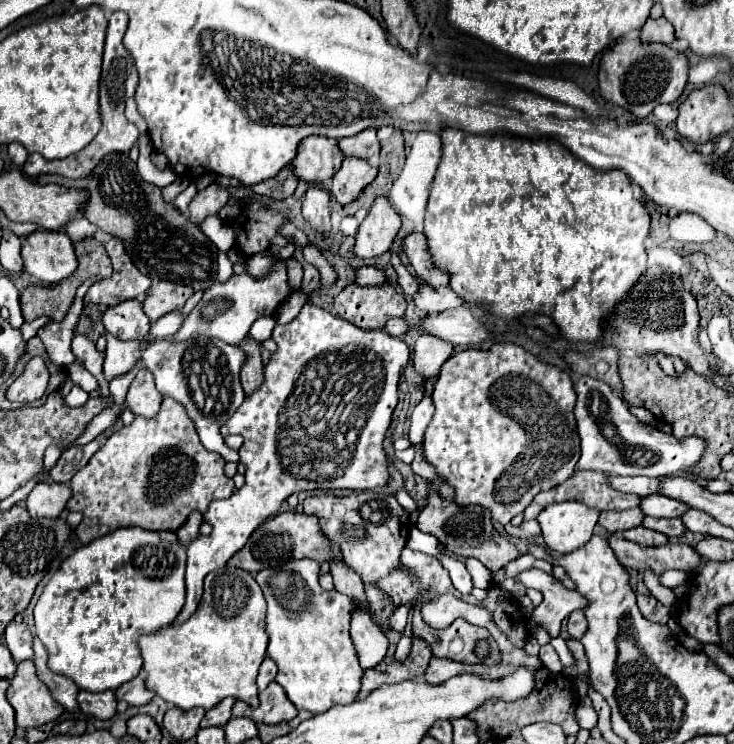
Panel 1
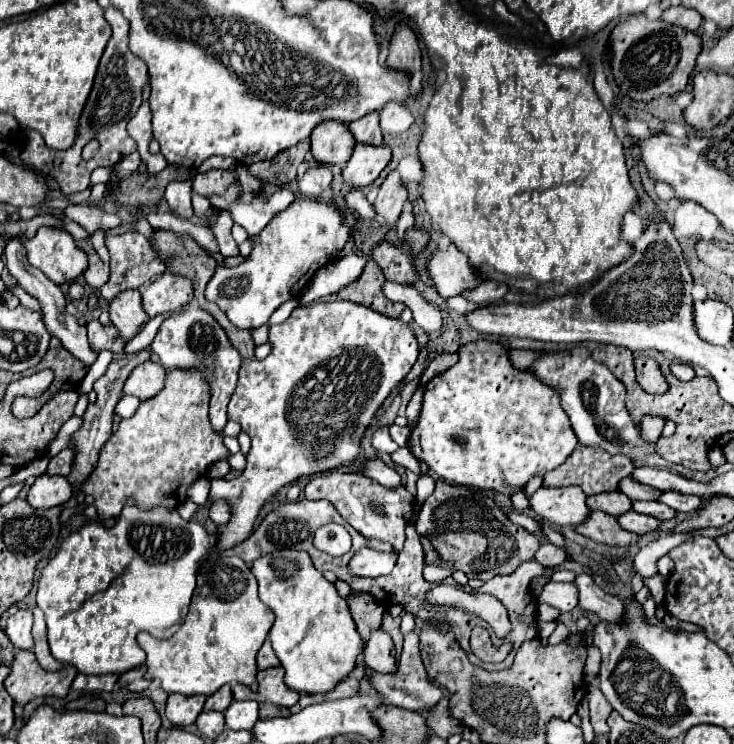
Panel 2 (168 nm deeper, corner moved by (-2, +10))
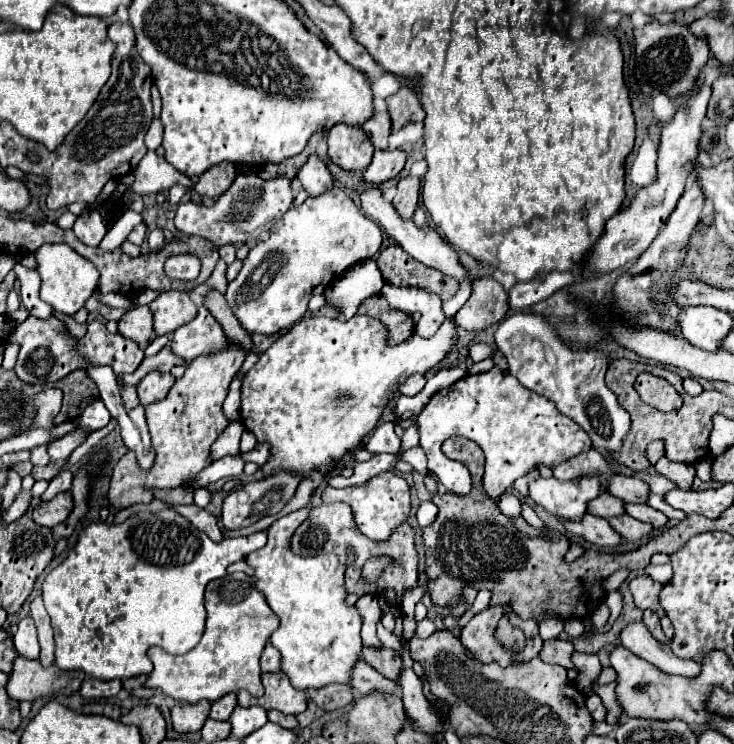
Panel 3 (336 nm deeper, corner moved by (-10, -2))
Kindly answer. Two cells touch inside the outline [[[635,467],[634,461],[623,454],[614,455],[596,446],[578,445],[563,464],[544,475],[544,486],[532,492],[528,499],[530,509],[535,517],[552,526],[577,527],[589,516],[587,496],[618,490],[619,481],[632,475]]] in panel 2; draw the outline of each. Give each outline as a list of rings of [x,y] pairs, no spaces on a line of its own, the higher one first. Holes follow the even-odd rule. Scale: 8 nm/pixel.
[[[578,445],[563,464],[544,475],[544,485],[547,487],[580,486],[585,495],[592,496],[618,490],[619,481],[624,476],[632,475],[635,467],[634,461],[623,454],[614,455],[596,446]]]
[[[541,486],[528,499],[534,516],[550,525],[577,527],[589,516],[587,495],[580,486]]]

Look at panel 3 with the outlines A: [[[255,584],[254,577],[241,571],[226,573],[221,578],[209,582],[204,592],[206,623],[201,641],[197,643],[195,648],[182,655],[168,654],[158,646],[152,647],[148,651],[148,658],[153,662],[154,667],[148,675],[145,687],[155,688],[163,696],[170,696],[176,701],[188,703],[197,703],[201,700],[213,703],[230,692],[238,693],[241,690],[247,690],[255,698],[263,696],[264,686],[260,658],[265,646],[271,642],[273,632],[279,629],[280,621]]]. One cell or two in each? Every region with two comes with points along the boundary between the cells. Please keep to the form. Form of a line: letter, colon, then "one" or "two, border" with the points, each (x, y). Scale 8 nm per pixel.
A: one

